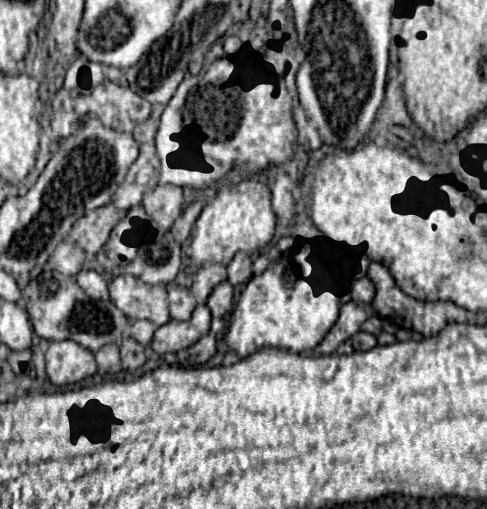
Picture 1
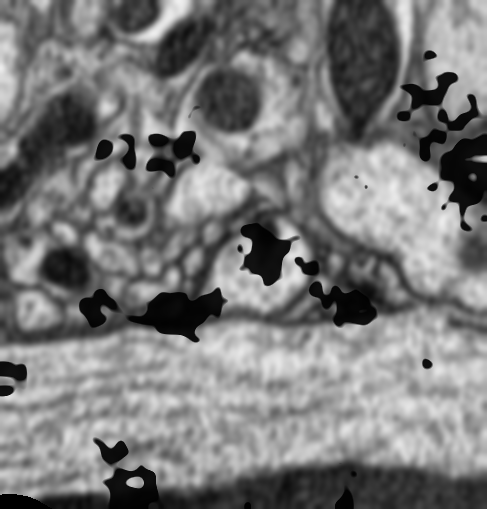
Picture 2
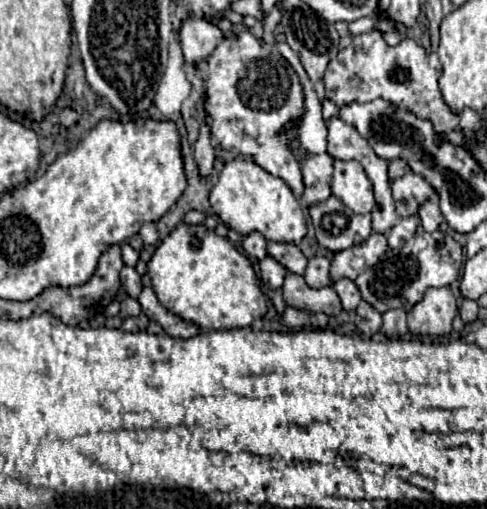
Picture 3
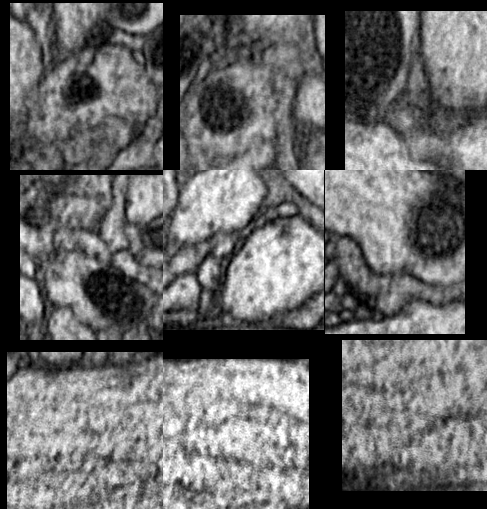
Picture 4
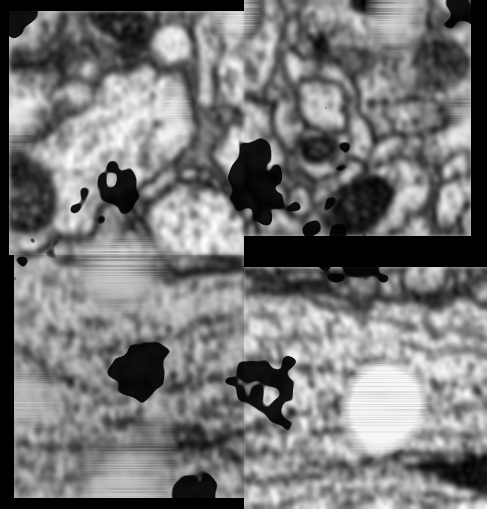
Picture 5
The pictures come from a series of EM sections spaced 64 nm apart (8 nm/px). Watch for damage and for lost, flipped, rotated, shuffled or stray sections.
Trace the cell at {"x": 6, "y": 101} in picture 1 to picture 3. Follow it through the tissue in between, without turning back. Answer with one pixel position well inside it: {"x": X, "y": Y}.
{"x": 477, "y": 45}

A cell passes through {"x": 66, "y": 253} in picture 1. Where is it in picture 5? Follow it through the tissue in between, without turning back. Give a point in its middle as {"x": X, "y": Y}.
{"x": 413, "y": 148}

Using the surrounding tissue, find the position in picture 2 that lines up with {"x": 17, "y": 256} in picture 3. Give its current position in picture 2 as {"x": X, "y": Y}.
{"x": 481, "y": 264}

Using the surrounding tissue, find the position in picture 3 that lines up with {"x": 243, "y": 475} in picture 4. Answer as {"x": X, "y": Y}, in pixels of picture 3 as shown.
{"x": 231, "y": 452}

